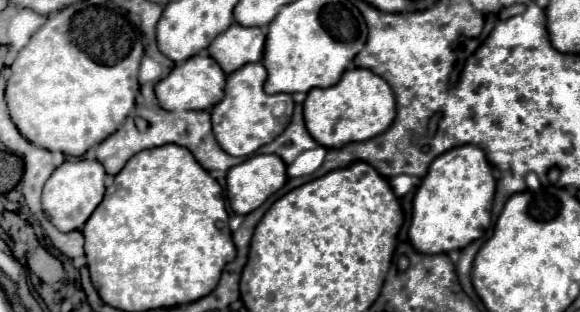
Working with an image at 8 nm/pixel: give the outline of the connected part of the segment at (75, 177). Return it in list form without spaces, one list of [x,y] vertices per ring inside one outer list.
[[[66,160],[52,172],[52,176],[44,184],[42,190],[44,214],[60,232],[82,230],[90,214],[104,198],[104,182],[106,182],[106,172],[98,160],[76,160],[76,162]]]

